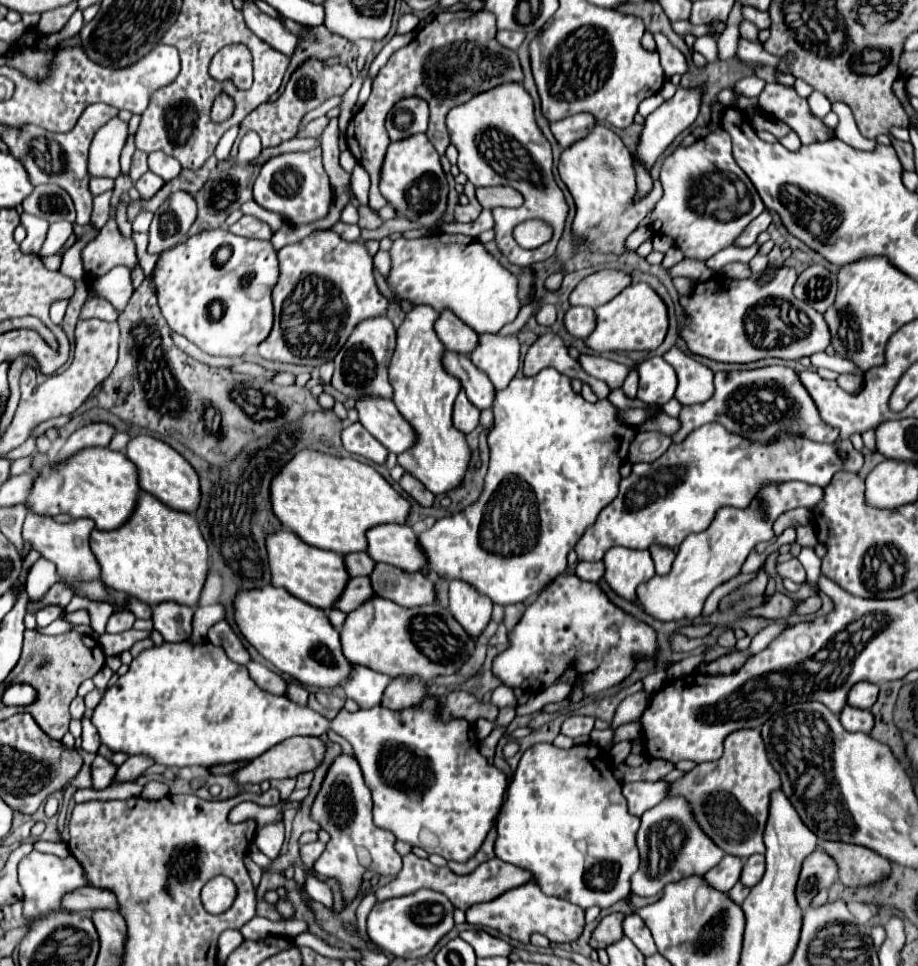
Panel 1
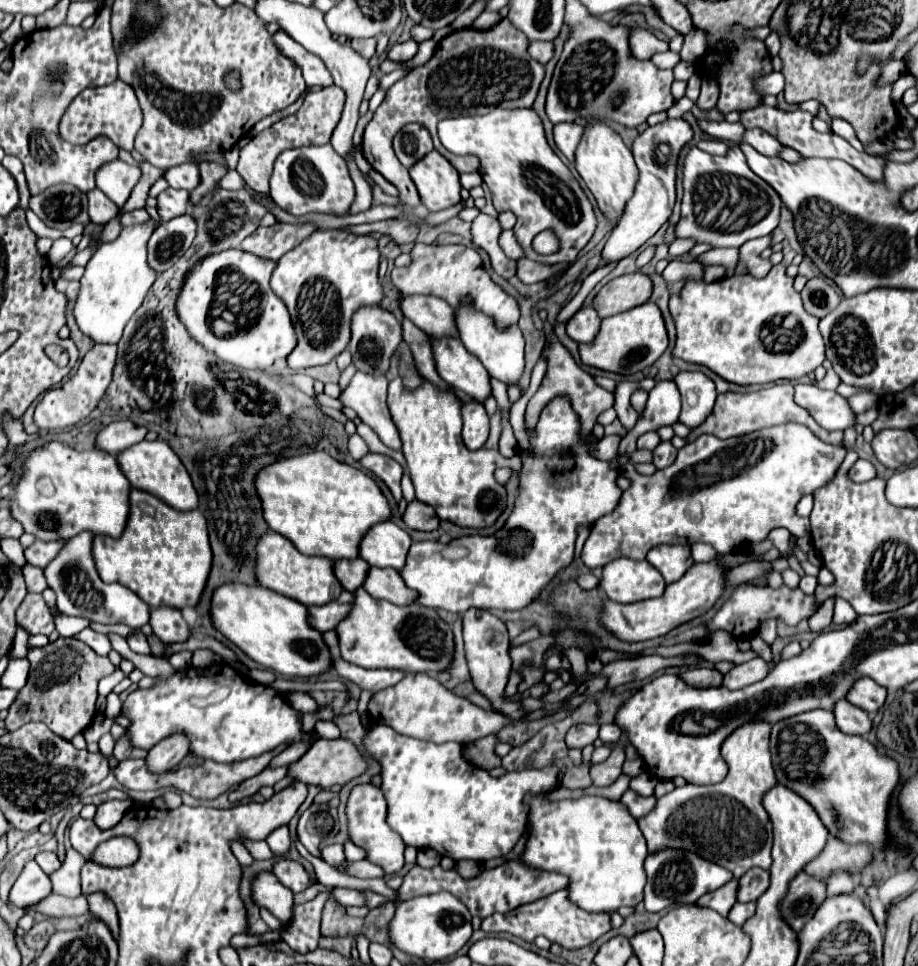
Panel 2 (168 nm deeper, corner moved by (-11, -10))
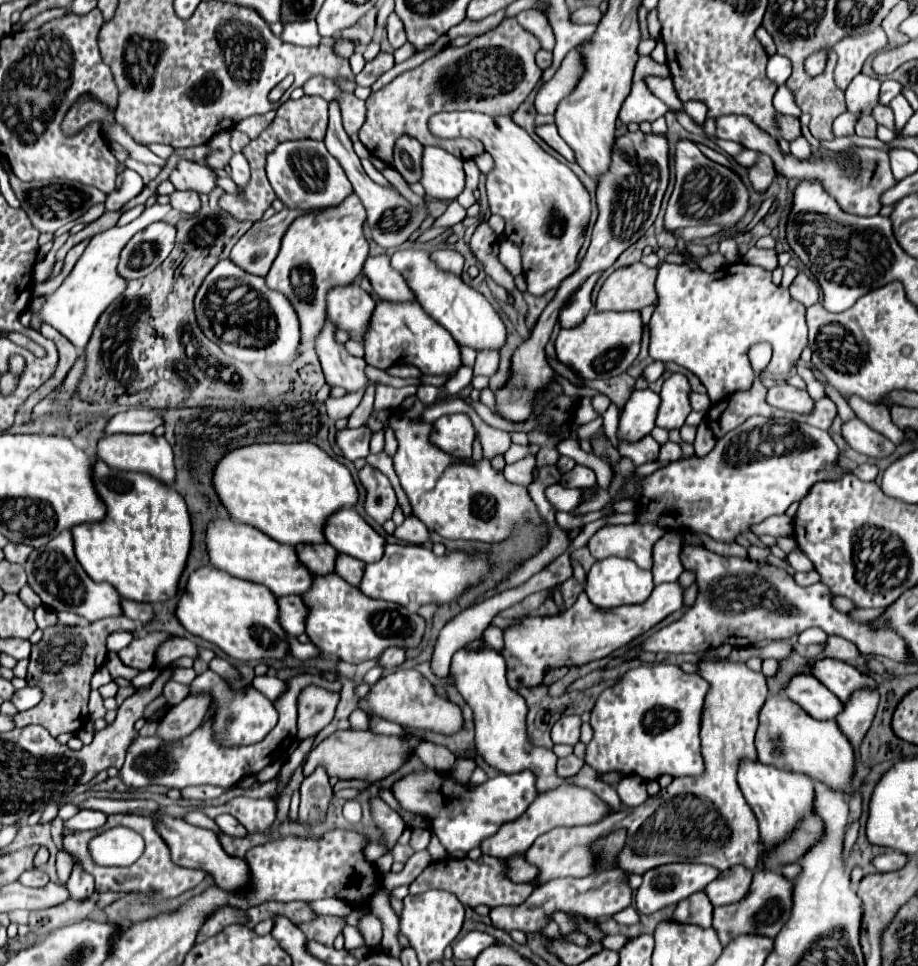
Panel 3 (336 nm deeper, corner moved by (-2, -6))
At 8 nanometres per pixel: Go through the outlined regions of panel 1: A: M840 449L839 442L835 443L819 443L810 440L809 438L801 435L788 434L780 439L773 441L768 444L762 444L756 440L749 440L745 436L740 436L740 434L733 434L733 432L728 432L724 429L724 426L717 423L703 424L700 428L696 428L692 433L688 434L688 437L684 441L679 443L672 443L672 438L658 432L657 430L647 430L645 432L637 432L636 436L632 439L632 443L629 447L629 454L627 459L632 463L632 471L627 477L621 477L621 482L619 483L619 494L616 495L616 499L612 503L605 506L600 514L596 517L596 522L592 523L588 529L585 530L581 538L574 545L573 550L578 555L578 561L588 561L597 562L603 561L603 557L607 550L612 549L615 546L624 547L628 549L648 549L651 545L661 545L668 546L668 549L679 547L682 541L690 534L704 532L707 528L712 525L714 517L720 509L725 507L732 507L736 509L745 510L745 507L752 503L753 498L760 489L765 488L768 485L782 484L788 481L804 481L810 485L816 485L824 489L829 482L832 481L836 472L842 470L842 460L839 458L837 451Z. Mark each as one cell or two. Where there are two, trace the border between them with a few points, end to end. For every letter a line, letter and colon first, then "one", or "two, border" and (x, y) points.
A: two, border (672, 444), (653, 461), (640, 461), (633, 465)

